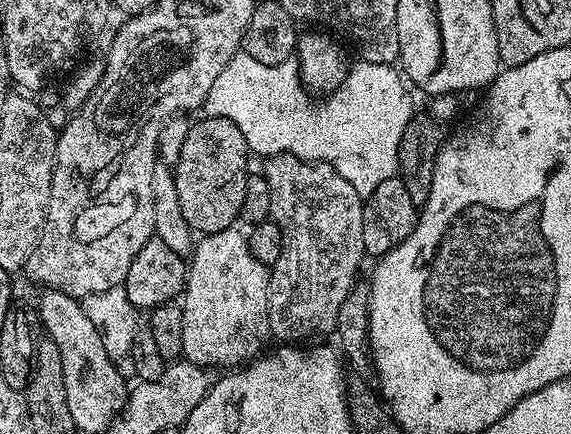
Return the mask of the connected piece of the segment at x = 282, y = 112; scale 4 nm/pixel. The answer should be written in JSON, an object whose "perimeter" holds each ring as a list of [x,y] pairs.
{"perimeter":[[[238,53],[228,62],[226,69],[218,73],[214,85],[210,85],[202,111],[207,117],[226,117],[226,121],[234,121],[234,125],[242,129],[242,137],[246,137],[246,145],[253,156],[293,155],[314,163],[329,163],[346,177],[346,181],[350,181],[350,185],[354,185],[354,189],[358,189],[361,197],[367,197],[382,185],[382,181],[397,178],[402,133],[406,133],[406,125],[414,118],[411,94],[409,84],[395,66],[356,61],[349,66],[348,75],[340,87],[321,98],[321,103],[315,103],[316,99],[301,82],[300,66],[295,58],[287,59],[282,65],[262,65],[262,61]]]}

